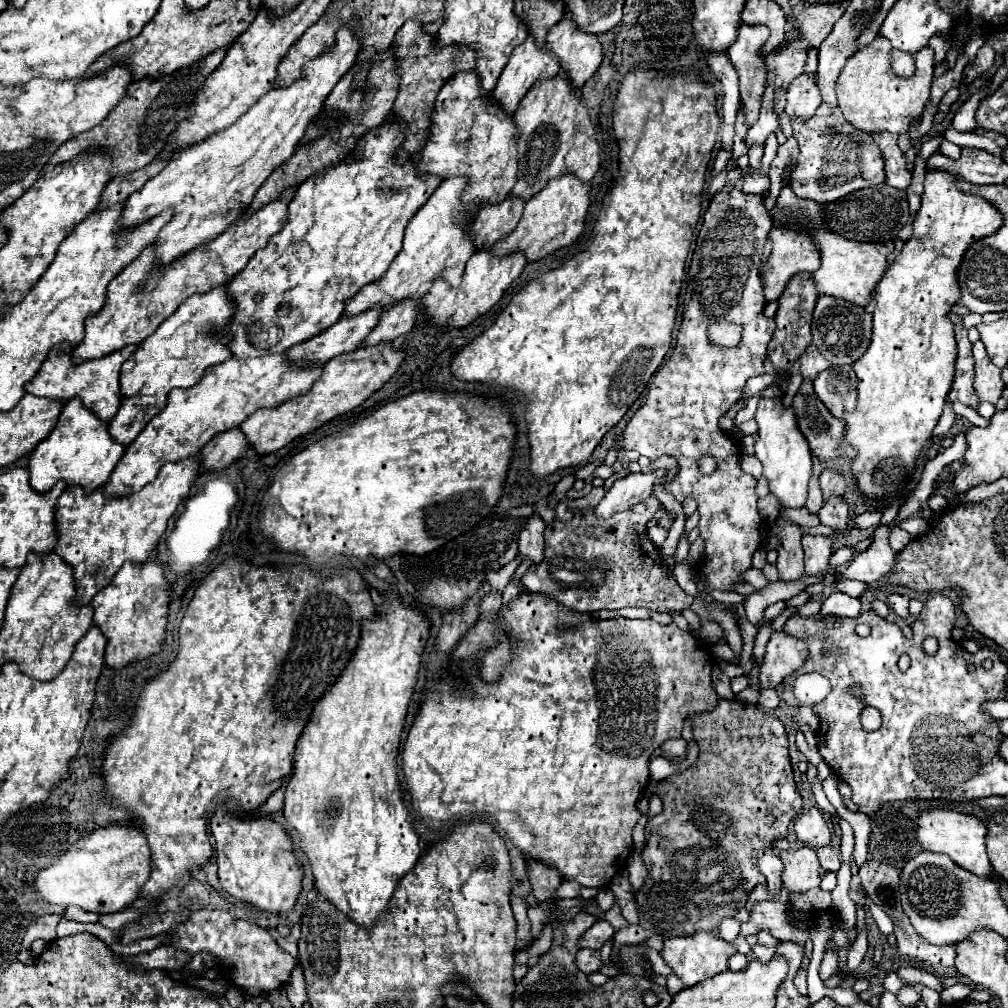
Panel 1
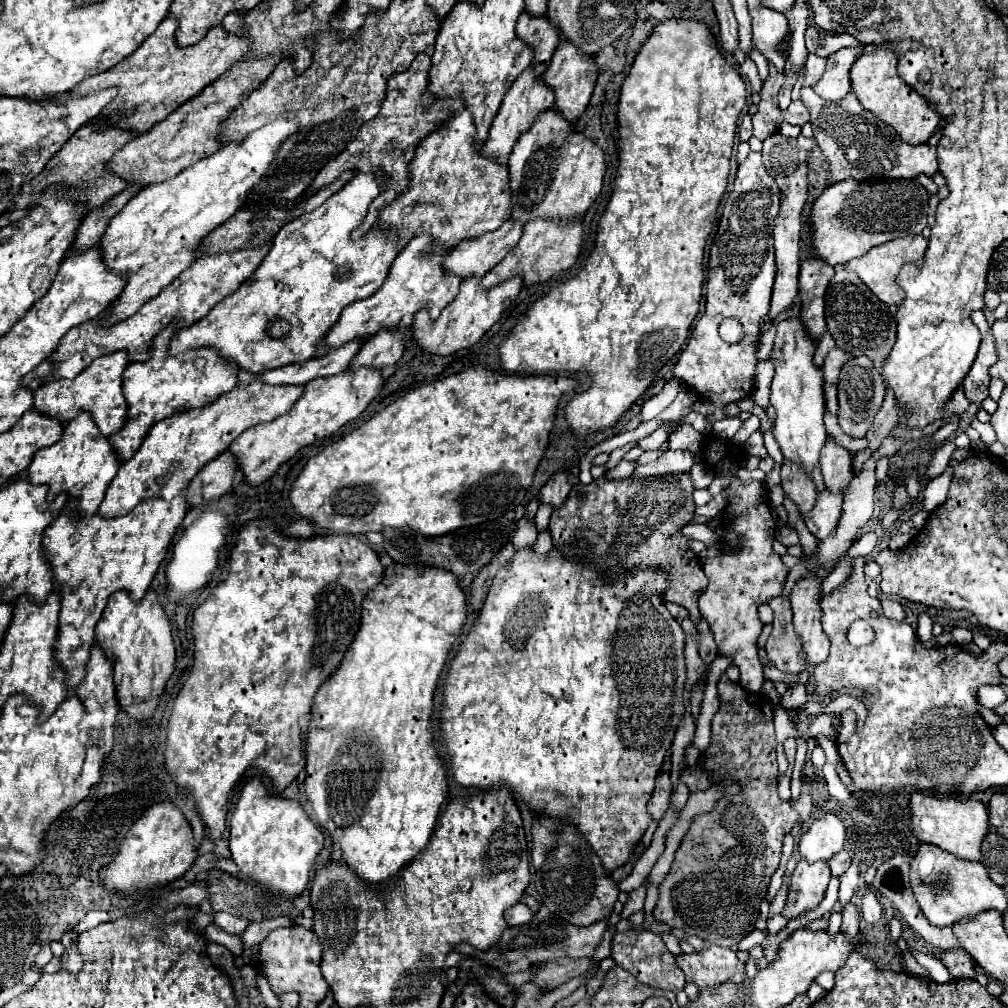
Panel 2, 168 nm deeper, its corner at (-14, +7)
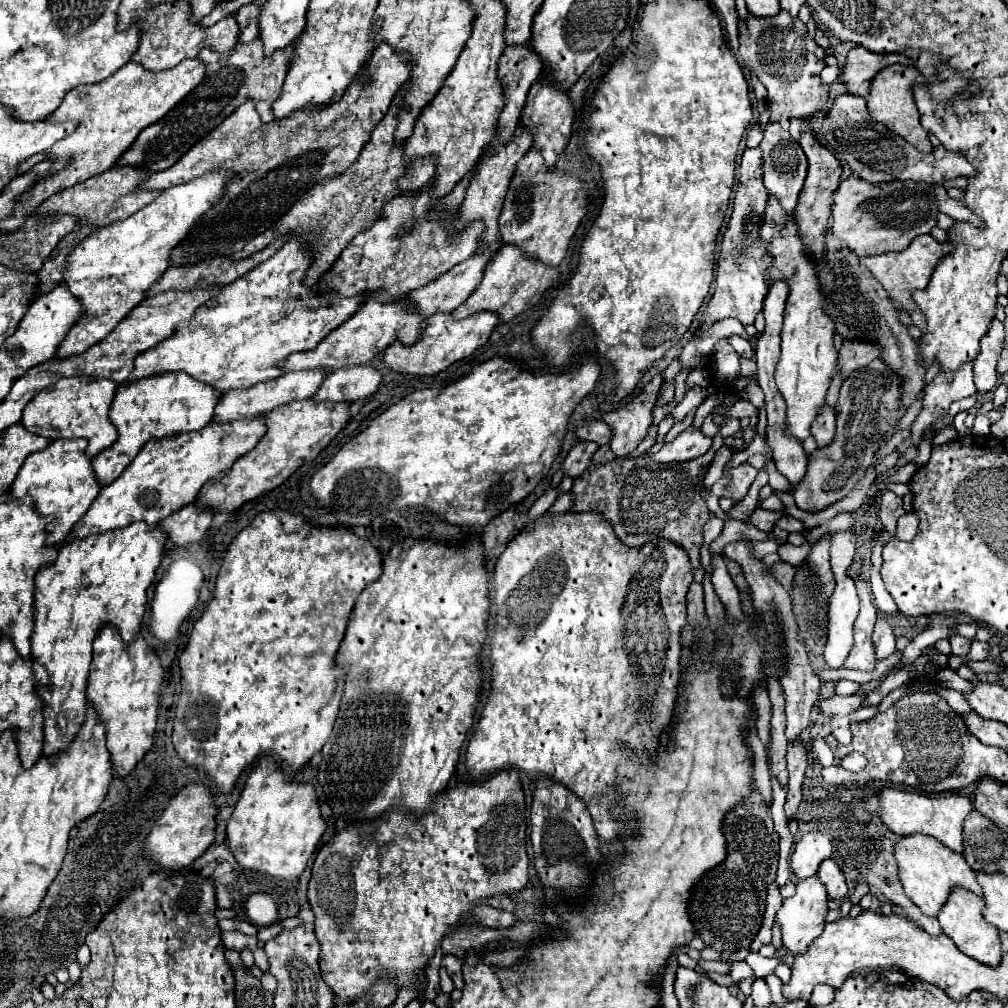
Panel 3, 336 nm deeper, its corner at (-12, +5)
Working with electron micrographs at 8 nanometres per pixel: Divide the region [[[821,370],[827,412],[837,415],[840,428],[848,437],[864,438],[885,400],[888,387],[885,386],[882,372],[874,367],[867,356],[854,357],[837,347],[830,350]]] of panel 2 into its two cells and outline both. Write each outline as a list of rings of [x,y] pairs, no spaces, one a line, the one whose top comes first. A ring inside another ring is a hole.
[[[833,348],[828,353],[828,357],[824,360],[821,370],[823,373],[823,393],[826,400],[826,409],[830,414],[837,415],[839,410],[838,402],[838,381],[840,371],[847,362],[854,359],[849,352],[841,350],[841,348]]]
[[[858,356],[846,363],[840,371],[838,381],[839,410],[837,420],[844,434],[851,438],[864,438],[872,428],[874,418],[882,407],[886,391],[882,372],[874,367],[867,356]]]

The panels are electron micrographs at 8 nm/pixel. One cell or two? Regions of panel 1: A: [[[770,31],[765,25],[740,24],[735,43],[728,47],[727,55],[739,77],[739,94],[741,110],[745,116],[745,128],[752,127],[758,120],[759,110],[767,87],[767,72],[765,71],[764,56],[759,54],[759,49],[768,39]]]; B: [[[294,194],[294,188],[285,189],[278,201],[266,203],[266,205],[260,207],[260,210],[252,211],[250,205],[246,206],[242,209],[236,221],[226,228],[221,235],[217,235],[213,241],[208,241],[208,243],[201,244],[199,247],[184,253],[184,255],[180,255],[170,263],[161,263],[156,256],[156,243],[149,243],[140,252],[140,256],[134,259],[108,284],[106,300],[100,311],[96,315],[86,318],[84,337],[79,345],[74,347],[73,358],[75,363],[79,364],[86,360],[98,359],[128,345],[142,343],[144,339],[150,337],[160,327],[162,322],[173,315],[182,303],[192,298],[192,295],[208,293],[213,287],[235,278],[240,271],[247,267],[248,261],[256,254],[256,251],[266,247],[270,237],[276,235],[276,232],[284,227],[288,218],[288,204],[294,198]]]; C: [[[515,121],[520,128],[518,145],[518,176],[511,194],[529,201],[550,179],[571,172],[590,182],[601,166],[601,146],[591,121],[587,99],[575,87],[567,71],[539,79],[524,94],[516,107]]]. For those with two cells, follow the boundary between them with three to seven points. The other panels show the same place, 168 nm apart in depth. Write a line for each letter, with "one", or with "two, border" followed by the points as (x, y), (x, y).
A: one
B: one
C: one

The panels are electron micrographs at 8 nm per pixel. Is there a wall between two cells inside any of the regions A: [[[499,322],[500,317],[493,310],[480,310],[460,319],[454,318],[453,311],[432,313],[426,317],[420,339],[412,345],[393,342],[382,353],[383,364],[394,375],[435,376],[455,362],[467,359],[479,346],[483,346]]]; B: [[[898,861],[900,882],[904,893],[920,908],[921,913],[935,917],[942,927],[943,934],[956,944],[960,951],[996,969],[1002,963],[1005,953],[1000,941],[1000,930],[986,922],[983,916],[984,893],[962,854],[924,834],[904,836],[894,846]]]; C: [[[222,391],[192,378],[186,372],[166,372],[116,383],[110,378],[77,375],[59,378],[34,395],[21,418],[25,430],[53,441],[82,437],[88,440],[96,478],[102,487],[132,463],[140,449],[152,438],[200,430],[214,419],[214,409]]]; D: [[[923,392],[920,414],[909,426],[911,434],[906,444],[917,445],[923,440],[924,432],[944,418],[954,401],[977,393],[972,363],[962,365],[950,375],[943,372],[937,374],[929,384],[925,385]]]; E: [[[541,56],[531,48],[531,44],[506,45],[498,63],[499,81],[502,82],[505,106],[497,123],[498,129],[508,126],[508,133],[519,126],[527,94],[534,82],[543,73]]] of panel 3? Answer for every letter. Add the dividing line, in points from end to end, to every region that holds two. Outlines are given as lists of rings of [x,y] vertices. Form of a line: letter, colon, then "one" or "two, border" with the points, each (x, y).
A: one
B: two, border (983, 899), (967, 889), (958, 887), (935, 916)
C: two, border (119, 383), (110, 405), (110, 420), (115, 425), (117, 437), (109, 446), (92, 457)
D: one
E: one

